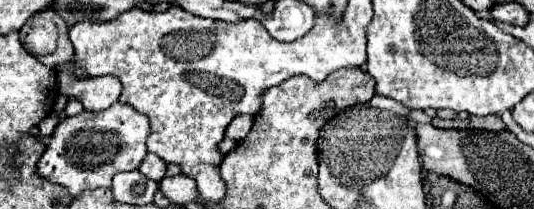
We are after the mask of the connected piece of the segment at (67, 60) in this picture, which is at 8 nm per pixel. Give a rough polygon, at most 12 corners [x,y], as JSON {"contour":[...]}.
{"contour":[[63,28],[63,41],[53,54],[37,57],[51,68],[57,64],[71,66],[75,58],[73,44]]}

